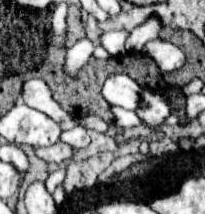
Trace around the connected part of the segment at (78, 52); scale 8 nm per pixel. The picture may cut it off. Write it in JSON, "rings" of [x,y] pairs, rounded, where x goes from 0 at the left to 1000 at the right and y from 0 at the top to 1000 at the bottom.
{"rings":[[[390,182],[371,210],[351,210],[322,238],[322,285],[312,285],[322,350],[351,360],[351,369],[371,369],[380,332],[420,304],[420,276],[439,276],[449,238],[459,238],[459,210],[429,182]]]}

